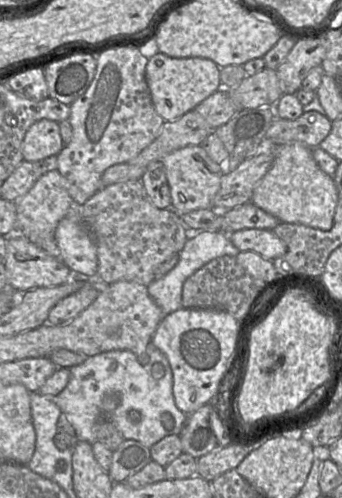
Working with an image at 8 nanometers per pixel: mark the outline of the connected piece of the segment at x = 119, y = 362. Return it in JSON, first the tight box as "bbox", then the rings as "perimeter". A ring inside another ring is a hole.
{"bbox":[53,342,187,448],"perimeter":[[[152,342],[148,344],[145,352],[149,356],[146,365],[142,365],[132,351],[112,350],[86,357],[82,363],[69,368],[69,381],[66,387],[57,396],[53,397],[53,400],[73,425],[75,441],[86,441],[91,444],[97,441],[93,433],[93,426],[99,417],[108,417],[124,440],[136,440],[148,448],[165,436],[180,435],[186,424],[187,415],[178,409],[175,404],[173,375],[169,361],[166,355],[156,348]],[[130,410],[137,410],[141,413],[141,420],[138,423],[129,420],[128,412]]]}

